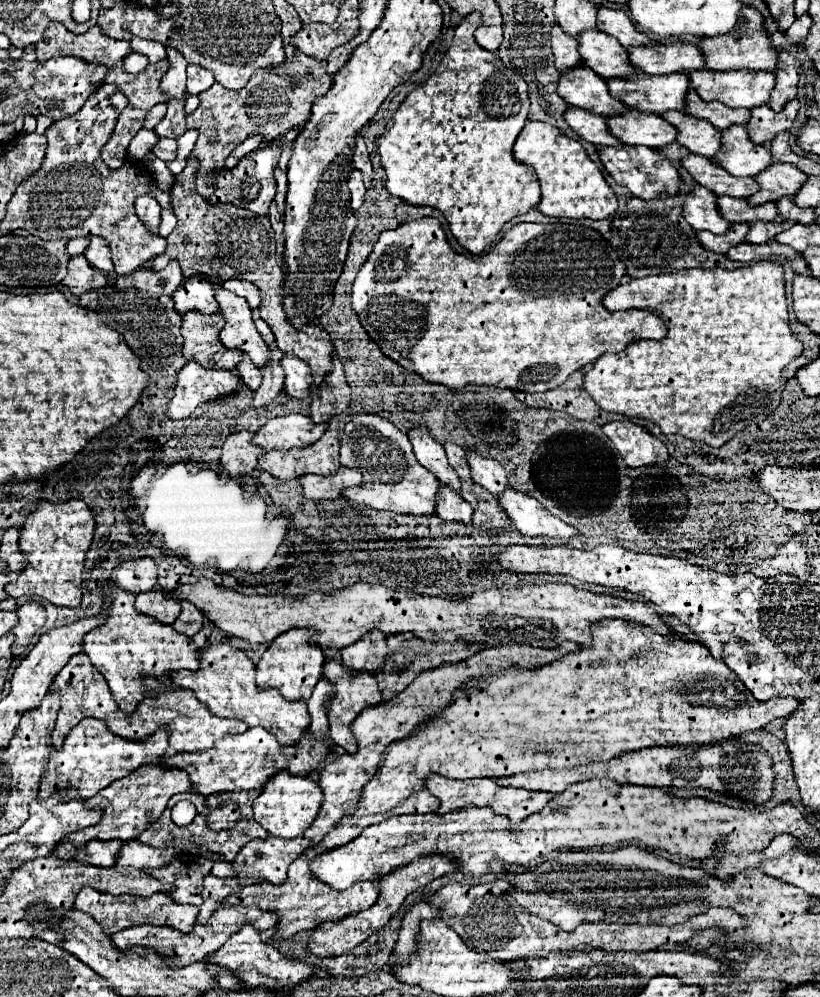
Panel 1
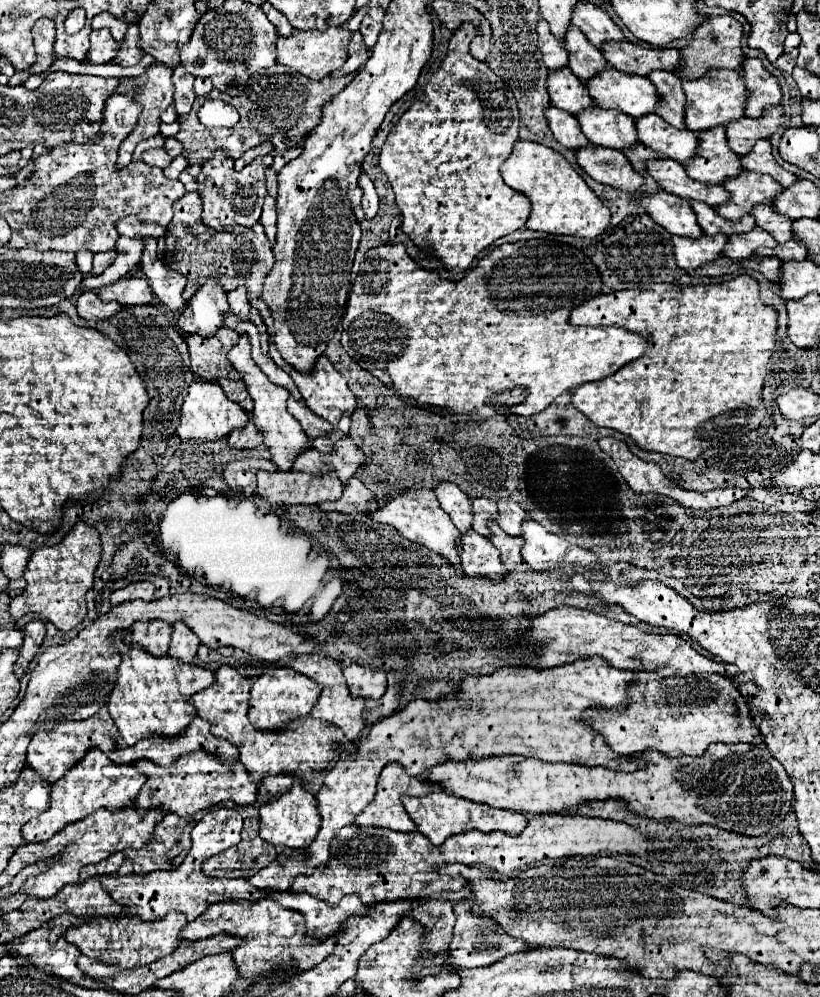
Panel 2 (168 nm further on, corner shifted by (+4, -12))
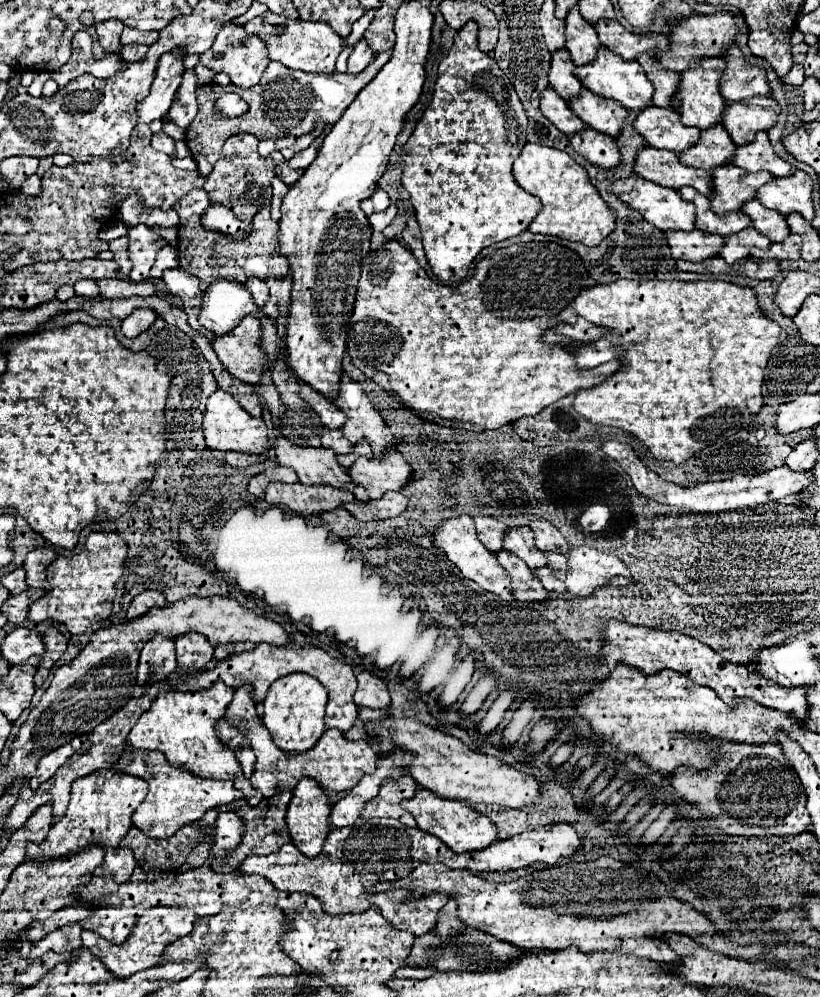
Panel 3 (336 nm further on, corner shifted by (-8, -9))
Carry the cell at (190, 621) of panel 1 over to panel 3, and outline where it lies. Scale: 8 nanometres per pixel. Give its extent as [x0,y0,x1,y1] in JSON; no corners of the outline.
[176,634,212,670]

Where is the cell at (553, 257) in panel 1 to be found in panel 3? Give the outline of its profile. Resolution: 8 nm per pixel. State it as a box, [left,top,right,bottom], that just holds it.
[346,240,620,430]

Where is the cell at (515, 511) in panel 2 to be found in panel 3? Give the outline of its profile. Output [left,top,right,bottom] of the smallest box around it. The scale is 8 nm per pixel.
[530,518,568,552]

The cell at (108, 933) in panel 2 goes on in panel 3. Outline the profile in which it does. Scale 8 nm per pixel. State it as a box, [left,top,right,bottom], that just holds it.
[82,906,196,978]

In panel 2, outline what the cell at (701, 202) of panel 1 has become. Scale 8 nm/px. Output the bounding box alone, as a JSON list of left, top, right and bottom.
[636,191,700,237]

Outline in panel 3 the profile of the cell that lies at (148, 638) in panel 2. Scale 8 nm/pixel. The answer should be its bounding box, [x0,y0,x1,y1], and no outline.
[138,634,178,684]

